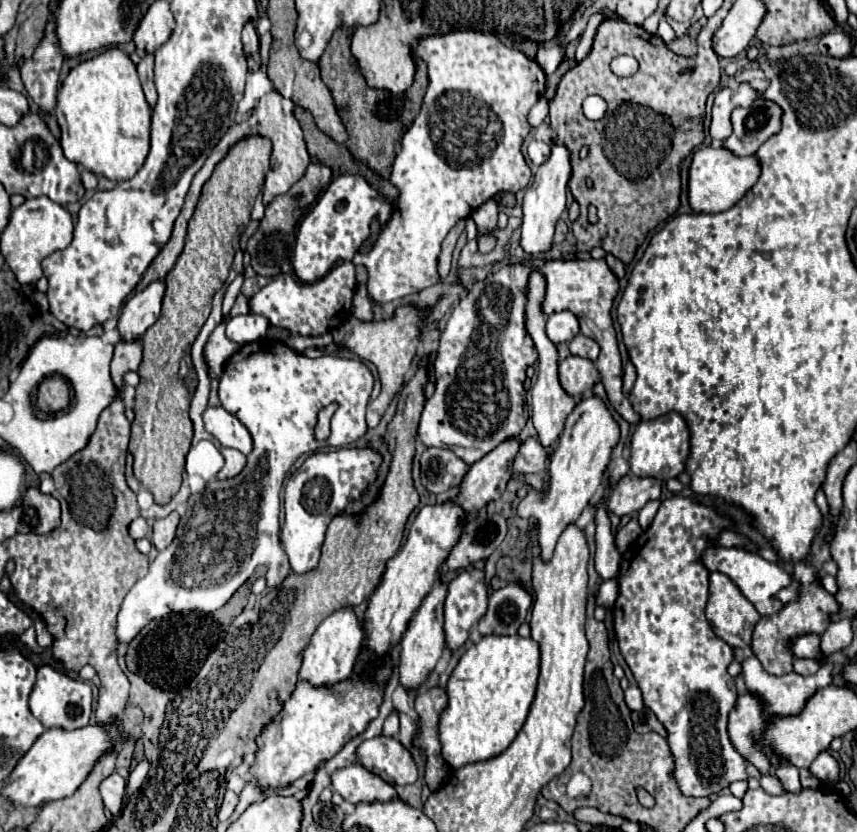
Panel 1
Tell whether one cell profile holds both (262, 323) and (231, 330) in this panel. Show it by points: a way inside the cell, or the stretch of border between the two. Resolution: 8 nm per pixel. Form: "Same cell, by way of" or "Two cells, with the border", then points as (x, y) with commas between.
Same cell, by way of (252, 331)

